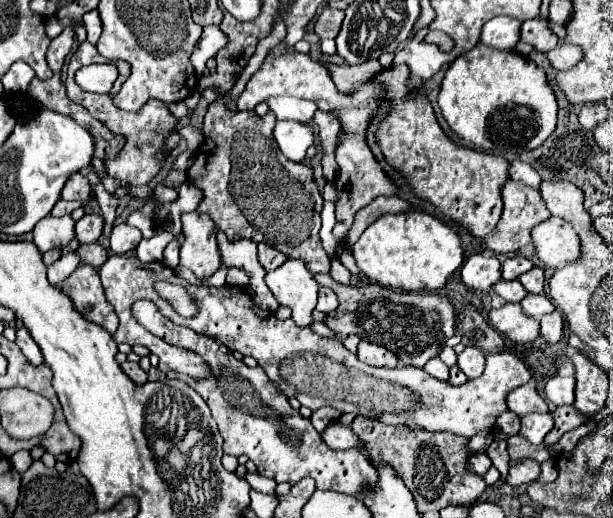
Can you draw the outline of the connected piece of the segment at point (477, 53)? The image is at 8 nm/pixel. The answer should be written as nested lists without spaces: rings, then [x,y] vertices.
[[[480,42],[450,62],[442,78],[438,104],[448,126],[488,154],[534,150],[556,128],[558,104],[544,70],[518,52],[500,52]]]

